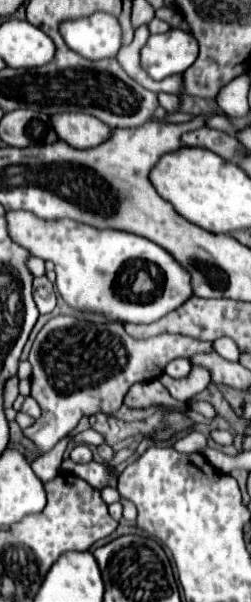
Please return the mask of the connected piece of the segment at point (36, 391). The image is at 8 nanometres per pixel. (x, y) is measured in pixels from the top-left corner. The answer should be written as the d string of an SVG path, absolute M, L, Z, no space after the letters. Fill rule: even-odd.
M72 316L50 318L38 332L32 350L32 398L42 408L42 416L24 430L24 436L36 444L36 454L28 462L50 452L62 438L76 428L80 418L96 413L111 414L120 408L128 388L136 382L154 380L174 358L190 358L196 352L210 352L212 344L182 334L158 334L152 338L132 338L124 326L90 324Z

